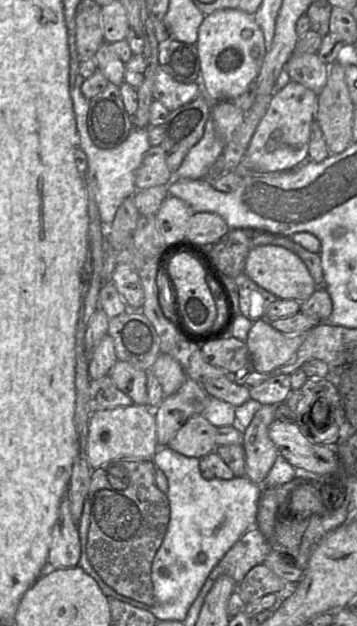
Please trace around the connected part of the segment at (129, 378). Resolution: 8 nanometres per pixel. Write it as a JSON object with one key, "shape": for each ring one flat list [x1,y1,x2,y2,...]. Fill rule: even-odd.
{"shape":[[118,360,109,376,117,388,132,399,133,404,147,406,147,371]]}

